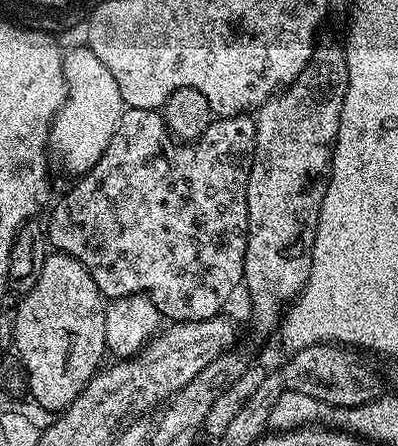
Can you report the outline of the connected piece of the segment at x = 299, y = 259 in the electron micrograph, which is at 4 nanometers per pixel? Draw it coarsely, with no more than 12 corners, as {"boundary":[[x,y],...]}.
{"boundary":[[320,43],[255,110],[250,321],[312,266],[348,68]]}

